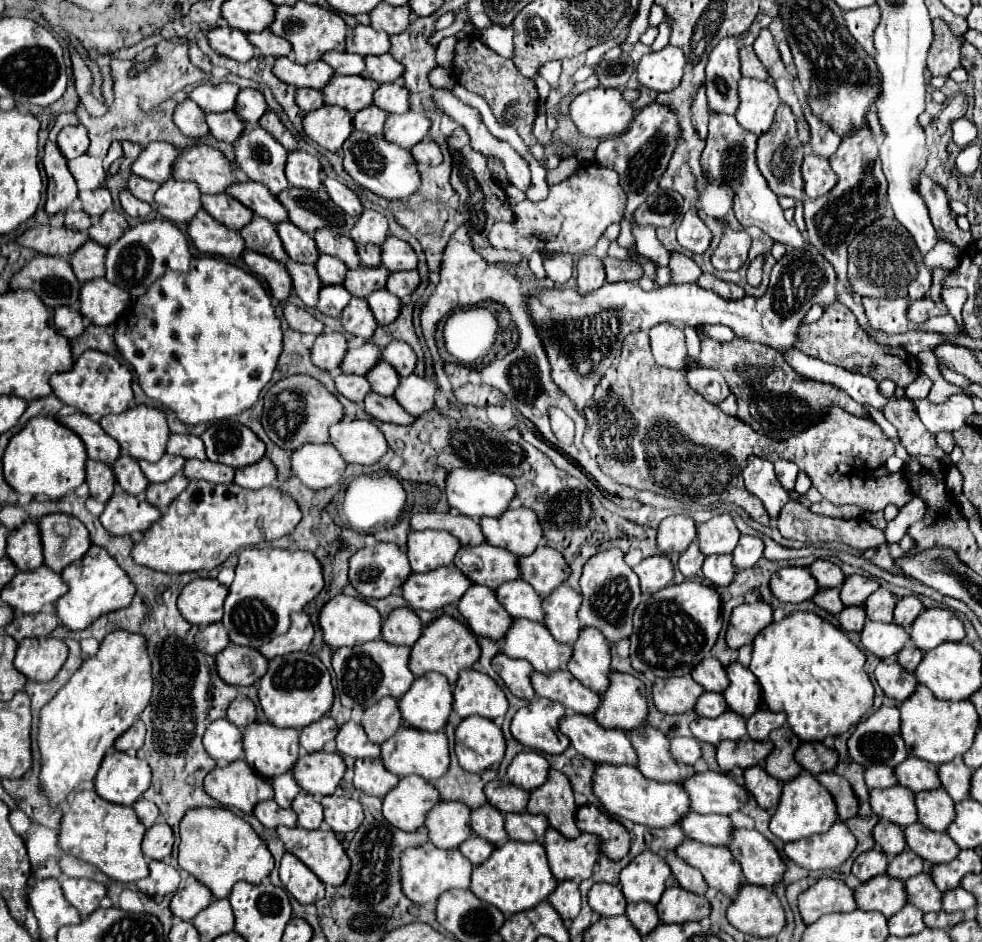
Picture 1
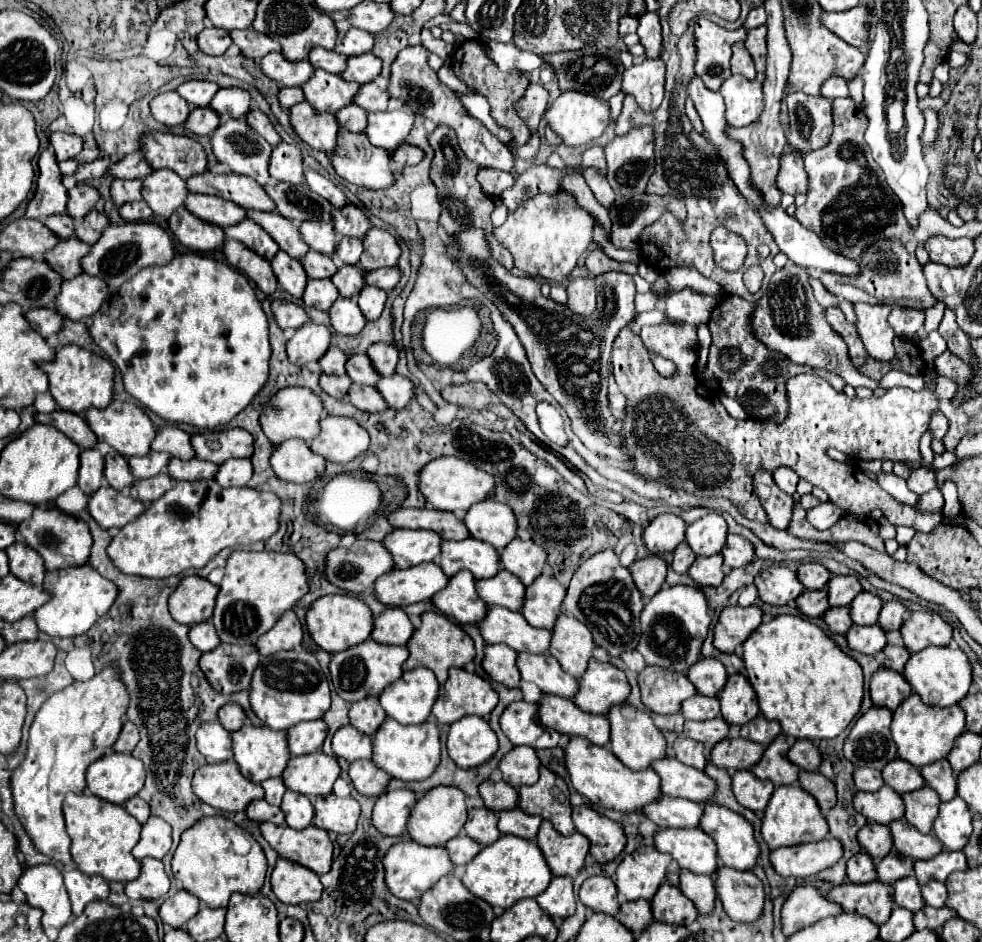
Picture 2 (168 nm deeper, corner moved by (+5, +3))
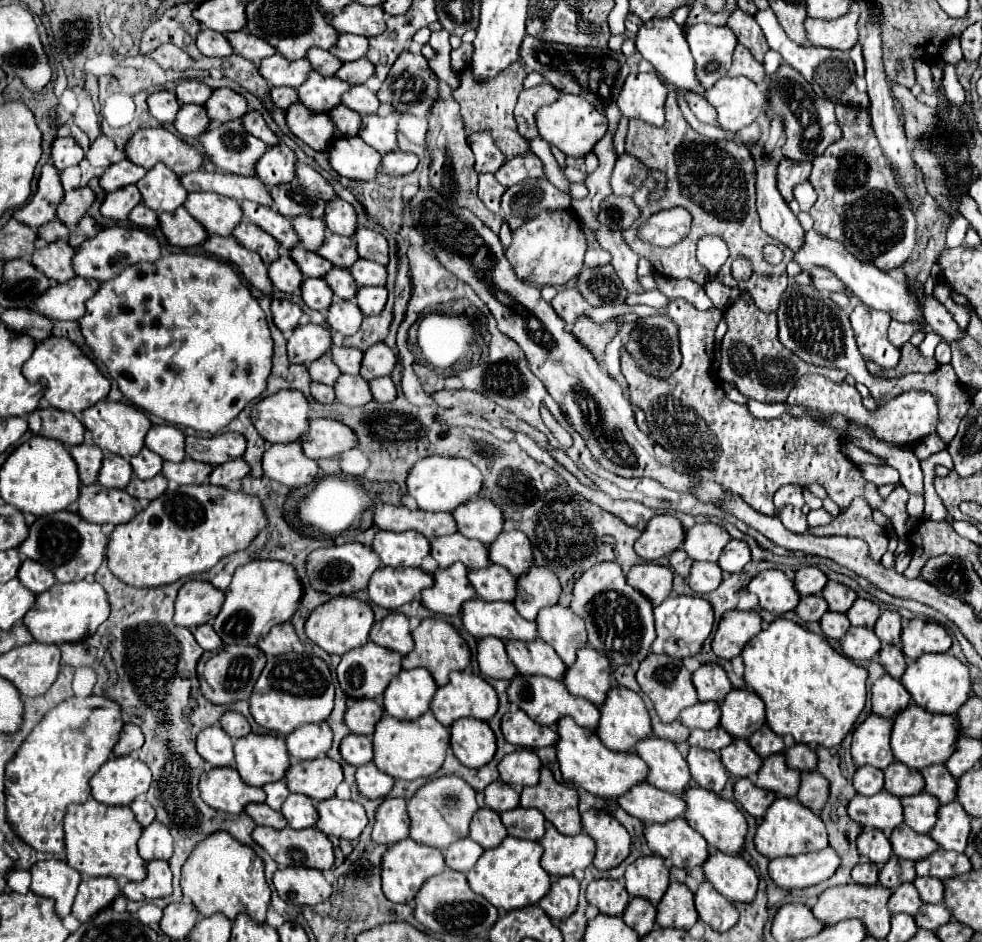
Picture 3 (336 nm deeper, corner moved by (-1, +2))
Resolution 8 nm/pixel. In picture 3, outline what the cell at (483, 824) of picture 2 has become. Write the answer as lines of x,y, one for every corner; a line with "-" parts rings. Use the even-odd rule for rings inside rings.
488,807
478,809
470,823
470,839
474,839
484,849
498,847
508,837
500,815

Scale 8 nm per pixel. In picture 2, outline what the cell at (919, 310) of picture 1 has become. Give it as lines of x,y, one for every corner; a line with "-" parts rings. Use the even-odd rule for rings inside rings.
892,308
888,316
888,324
894,328
896,336
910,340
916,332
920,332
924,324
924,312
910,308

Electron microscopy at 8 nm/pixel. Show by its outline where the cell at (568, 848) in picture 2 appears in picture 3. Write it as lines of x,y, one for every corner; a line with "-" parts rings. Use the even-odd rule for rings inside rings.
546,823
546,833
538,841
544,849
542,867
550,877
572,875
576,869
586,869
592,859
596,845
584,831
578,835
562,835
552,823

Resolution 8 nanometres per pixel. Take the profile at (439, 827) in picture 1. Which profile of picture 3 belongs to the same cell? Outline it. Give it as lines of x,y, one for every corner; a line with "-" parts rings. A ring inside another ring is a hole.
438,777
422,785
412,799
408,799
406,809
410,817
410,837
422,845
444,851
450,843
468,837
470,819
478,809
476,791
470,789
470,785
466,785
460,777

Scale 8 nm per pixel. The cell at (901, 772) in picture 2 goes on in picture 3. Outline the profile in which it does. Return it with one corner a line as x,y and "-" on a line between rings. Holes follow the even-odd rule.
894,761
884,769
884,791
904,797
904,795
916,795
924,789
922,775
916,769
910,769
906,765
900,765
900,761

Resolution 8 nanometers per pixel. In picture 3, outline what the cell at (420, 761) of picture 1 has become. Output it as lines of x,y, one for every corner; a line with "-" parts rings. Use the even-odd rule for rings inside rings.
426,711
422,717
414,721
400,721
396,717
384,715
376,731
372,735
372,745
374,745
374,765
388,773
394,779
418,779
418,777
430,777
434,775
446,757
450,741
450,731
434,719
430,711

